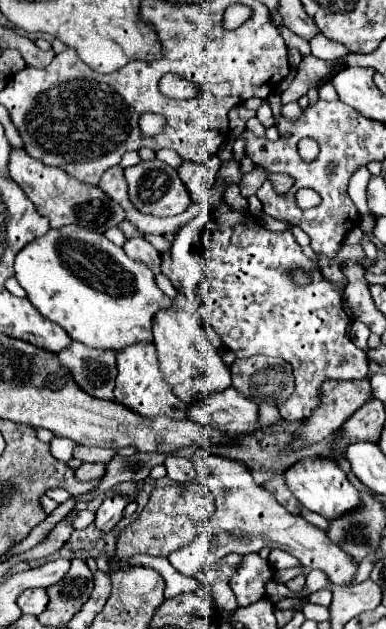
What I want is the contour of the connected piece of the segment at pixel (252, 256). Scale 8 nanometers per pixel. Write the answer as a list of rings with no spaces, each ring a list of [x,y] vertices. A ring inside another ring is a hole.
[[[221,203],[213,213],[213,223],[207,241],[205,253],[205,279],[201,289],[201,305],[199,315],[205,325],[209,325],[223,341],[223,345],[235,353],[235,357],[251,357],[251,355],[271,355],[281,357],[293,367],[295,375],[295,391],[285,401],[279,403],[277,409],[285,421],[301,421],[307,419],[313,407],[319,403],[319,387],[325,379],[363,379],[367,377],[367,355],[355,347],[349,337],[351,317],[343,309],[343,289],[345,285],[331,283],[323,277],[319,267],[307,259],[301,251],[301,245],[289,231],[273,233],[263,229],[257,219],[249,213],[239,213],[231,209],[227,203]],[[295,267],[303,267],[311,273],[313,283],[307,287],[293,285],[289,271]]]

